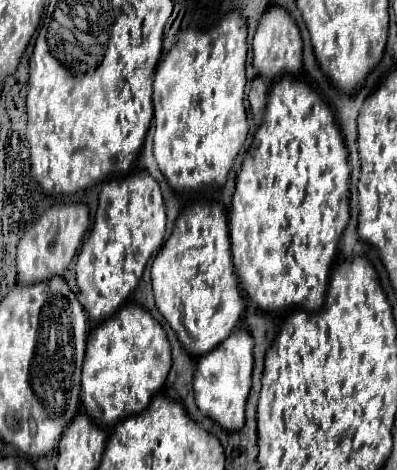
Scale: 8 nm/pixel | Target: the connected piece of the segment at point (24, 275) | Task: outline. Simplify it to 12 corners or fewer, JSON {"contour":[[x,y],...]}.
{"contour":[[57,206],[17,246],[17,280],[63,276],[89,228],[87,206]]}

